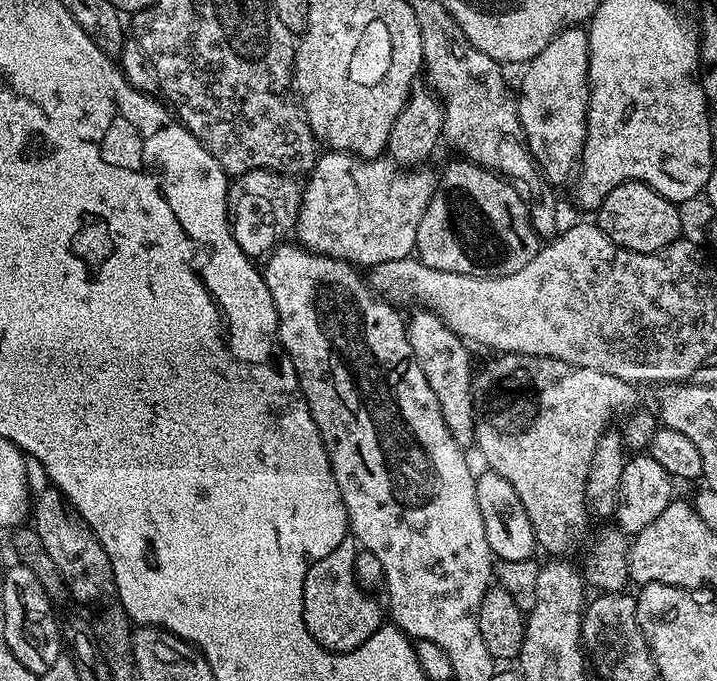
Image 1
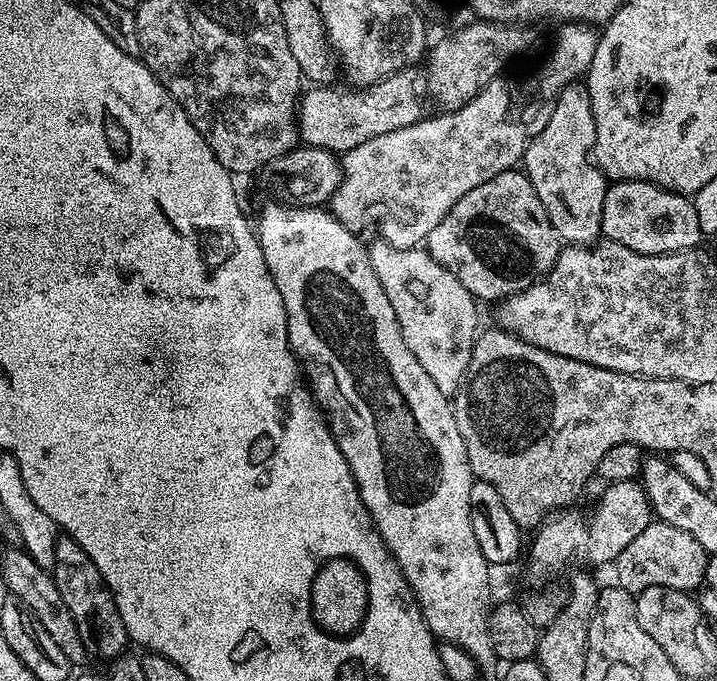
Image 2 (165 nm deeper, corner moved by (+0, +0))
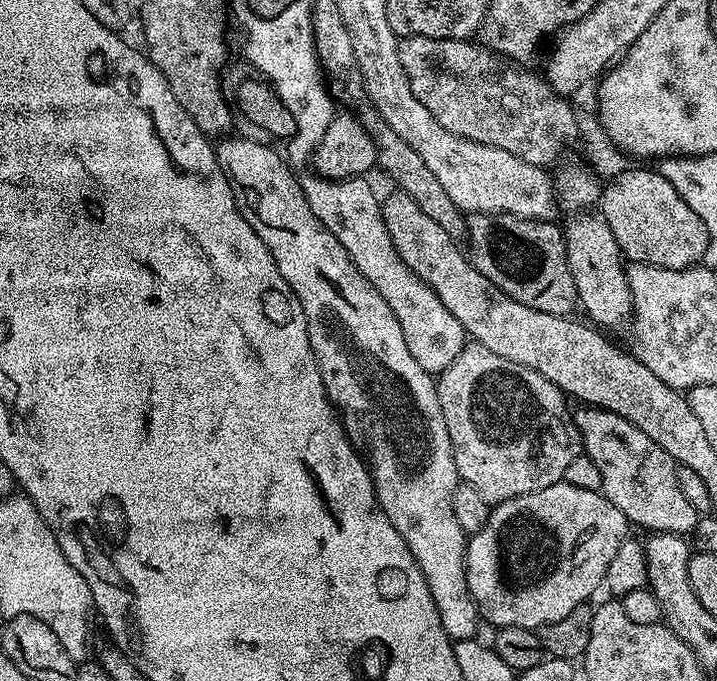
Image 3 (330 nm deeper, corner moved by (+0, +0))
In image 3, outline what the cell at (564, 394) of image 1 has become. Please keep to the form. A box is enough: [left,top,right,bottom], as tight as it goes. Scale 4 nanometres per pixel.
[436,342,578,506]

